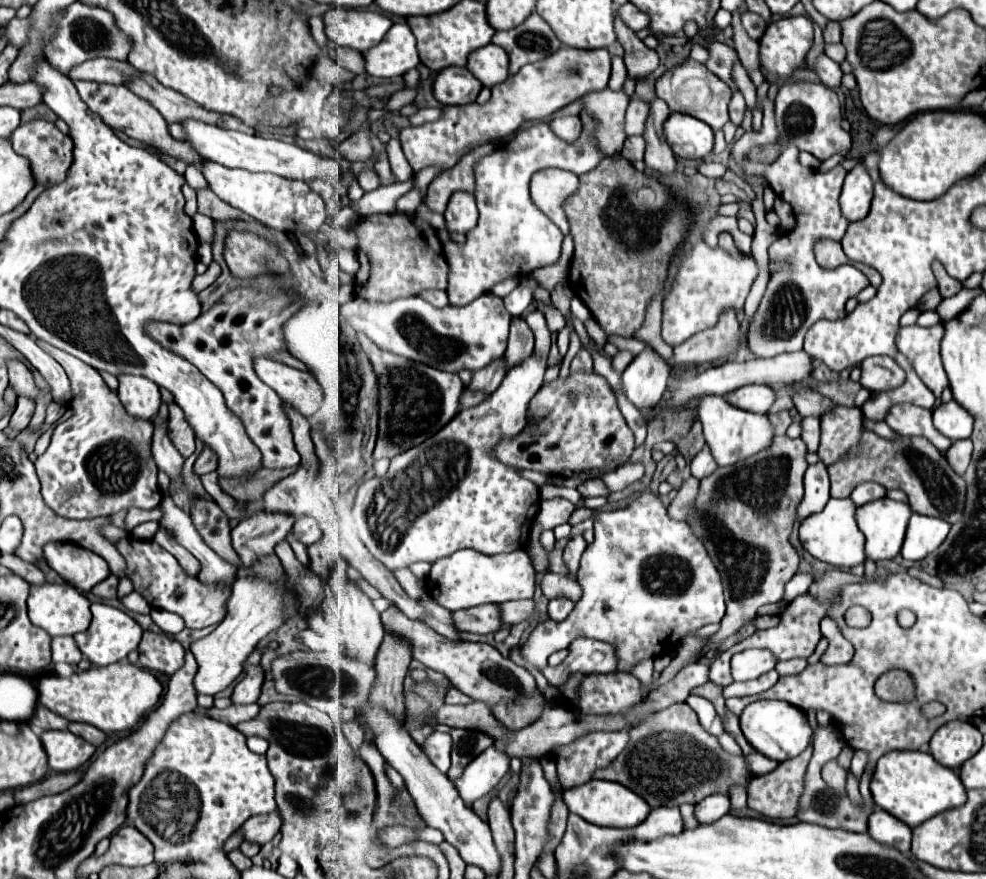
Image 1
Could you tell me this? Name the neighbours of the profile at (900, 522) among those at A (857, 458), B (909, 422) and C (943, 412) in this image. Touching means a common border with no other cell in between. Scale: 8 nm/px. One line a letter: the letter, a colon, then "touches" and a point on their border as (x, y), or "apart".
A: touches (910, 507)
B: apart
C: apart

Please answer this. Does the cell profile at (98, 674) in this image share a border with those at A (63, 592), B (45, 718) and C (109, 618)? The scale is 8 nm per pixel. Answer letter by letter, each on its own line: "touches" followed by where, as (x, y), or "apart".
A: apart
B: touches (54, 712)
C: touches (109, 663)

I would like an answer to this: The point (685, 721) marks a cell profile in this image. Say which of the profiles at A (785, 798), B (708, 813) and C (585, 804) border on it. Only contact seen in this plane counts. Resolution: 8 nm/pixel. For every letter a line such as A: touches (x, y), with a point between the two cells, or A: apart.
A: touches (749, 781)
B: touches (710, 795)
C: touches (626, 787)

